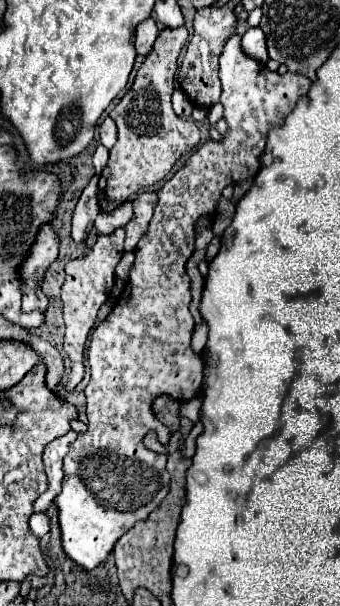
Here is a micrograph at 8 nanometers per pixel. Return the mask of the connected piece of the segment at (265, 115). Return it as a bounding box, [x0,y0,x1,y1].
[54,35,312,569]

